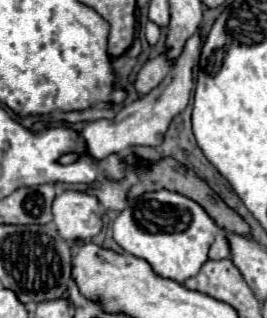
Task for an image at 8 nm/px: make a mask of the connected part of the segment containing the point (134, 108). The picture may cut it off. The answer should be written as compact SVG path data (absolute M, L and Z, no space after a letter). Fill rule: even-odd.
M200 33L192 35L182 53L178 55L174 67L170 69L170 73L164 77L164 81L154 87L148 95L138 95L138 99L126 107L122 107L114 119L100 119L100 121L92 121L88 123L82 131L80 131L80 137L86 141L86 147L84 147L84 153L66 153L62 157L58 157L58 163L60 165L68 165L68 163L74 163L78 161L82 155L88 155L92 157L94 161L104 161L106 157L114 155L114 153L128 153L132 147L136 145L150 145L150 147L156 147L162 143L166 131L168 131L168 125L172 121L174 115L178 115L180 111L186 109L186 105L190 103L190 97L192 97L194 85L194 79L192 79L192 67L196 65L198 57L200 57L200 49L202 39L200 39Z

